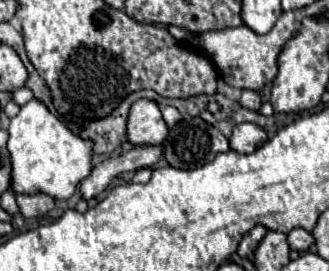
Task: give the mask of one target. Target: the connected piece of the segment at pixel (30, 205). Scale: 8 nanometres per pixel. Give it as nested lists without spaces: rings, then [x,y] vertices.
[[[43,192],[17,194],[17,204],[25,218],[37,218],[37,216],[45,216],[55,206],[55,200]]]

